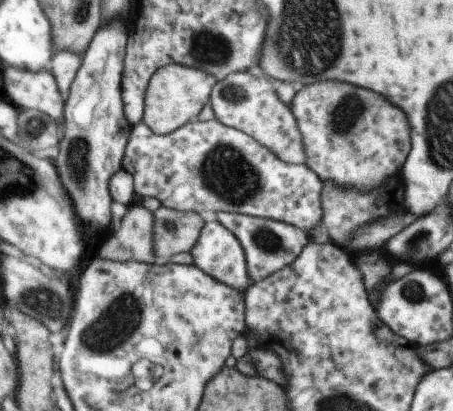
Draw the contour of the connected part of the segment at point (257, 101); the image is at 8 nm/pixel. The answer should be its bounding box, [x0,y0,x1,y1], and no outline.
[208,72,306,164]

